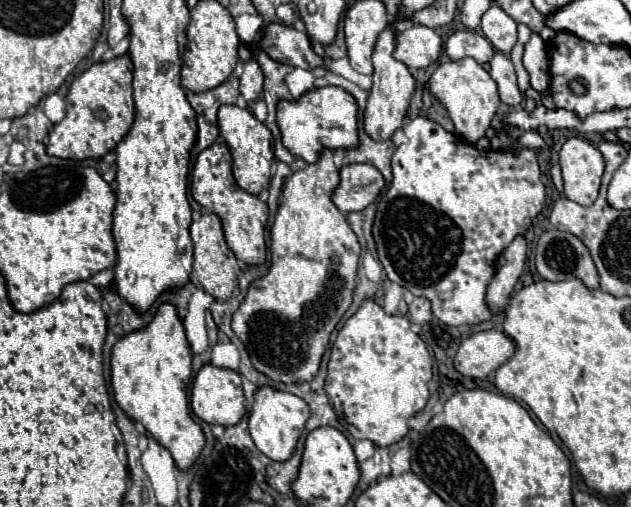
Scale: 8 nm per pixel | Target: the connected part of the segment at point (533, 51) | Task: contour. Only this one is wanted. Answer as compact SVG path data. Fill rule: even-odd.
M533 34L525 46L523 66L531 76L531 88L537 92L547 92L549 88L549 56L546 43L539 34Z

